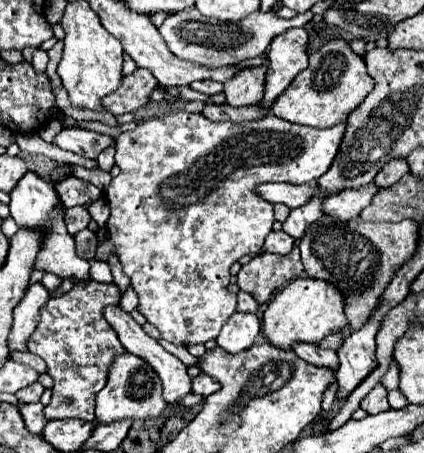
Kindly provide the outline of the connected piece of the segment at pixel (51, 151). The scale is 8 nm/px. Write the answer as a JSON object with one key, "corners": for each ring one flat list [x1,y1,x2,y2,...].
{"corners":[[23,132,23,134,17,134,17,144,19,148,25,152,25,154,43,154,55,162,71,162,71,164,77,164,77,166,85,166,85,168,97,168,97,160,87,160,87,158,81,158,73,152,65,152,49,142,45,142,37,132]]}

